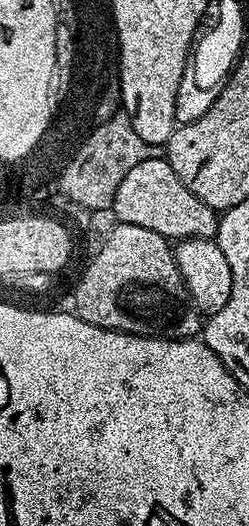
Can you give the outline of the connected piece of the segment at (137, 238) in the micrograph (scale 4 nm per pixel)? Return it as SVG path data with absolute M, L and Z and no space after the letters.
M117 222L101 243L76 283L74 311L82 321L107 331L150 335L154 339L191 339L201 334L201 312L188 298L169 240L154 229Z

